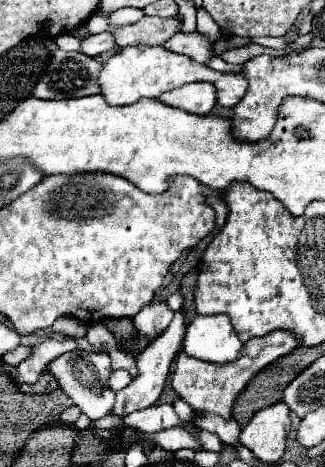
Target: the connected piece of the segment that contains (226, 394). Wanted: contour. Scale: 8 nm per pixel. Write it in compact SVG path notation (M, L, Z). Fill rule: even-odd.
M274 331L272 335L260 337L260 339L250 339L244 343L244 351L236 363L226 363L226 365L214 365L214 363L204 363L200 359L190 359L186 353L180 353L174 373L172 373L172 387L174 391L196 411L196 413L218 413L224 419L232 417L232 403L236 401L236 395L246 387L246 383L266 365L276 361L282 355L288 355L294 351L300 343L300 339L292 331Z

